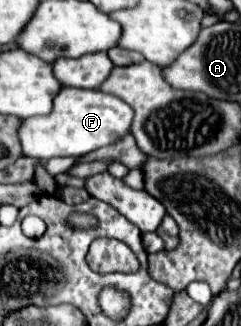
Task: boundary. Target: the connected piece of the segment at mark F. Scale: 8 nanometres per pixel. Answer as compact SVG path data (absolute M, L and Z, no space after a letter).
M62 88L54 98L54 110L48 116L26 118L20 128L24 156L50 160L58 156L84 156L102 146L110 146L130 134L134 110L116 96L102 90Z

